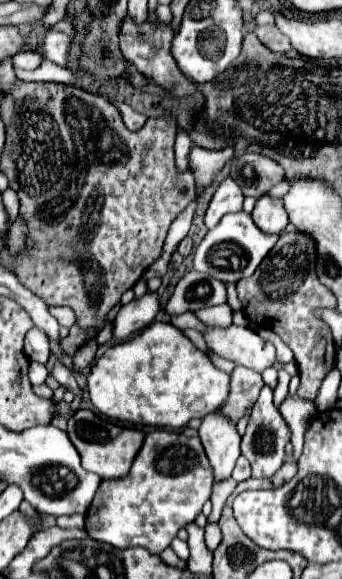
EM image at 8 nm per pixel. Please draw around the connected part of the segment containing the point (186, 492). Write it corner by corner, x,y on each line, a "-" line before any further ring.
152,430
146,434
144,444
138,456
134,458
130,472
124,478
102,480
86,514
84,528
90,538
112,544
114,548
126,550
142,546
154,554
160,554
170,546
178,530
194,522
194,518
202,512
202,506
210,500
212,482
214,482
214,472
198,438
188,438
182,432
172,432
172,430

